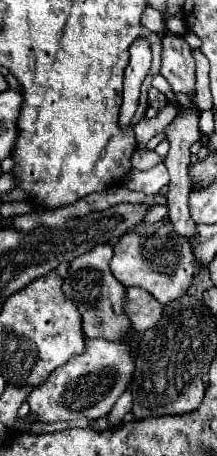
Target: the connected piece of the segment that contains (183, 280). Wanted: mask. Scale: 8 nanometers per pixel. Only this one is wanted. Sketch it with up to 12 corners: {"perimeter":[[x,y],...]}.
{"perimeter":[[170,220],[114,244],[110,270],[160,304],[188,292],[196,266]]}

